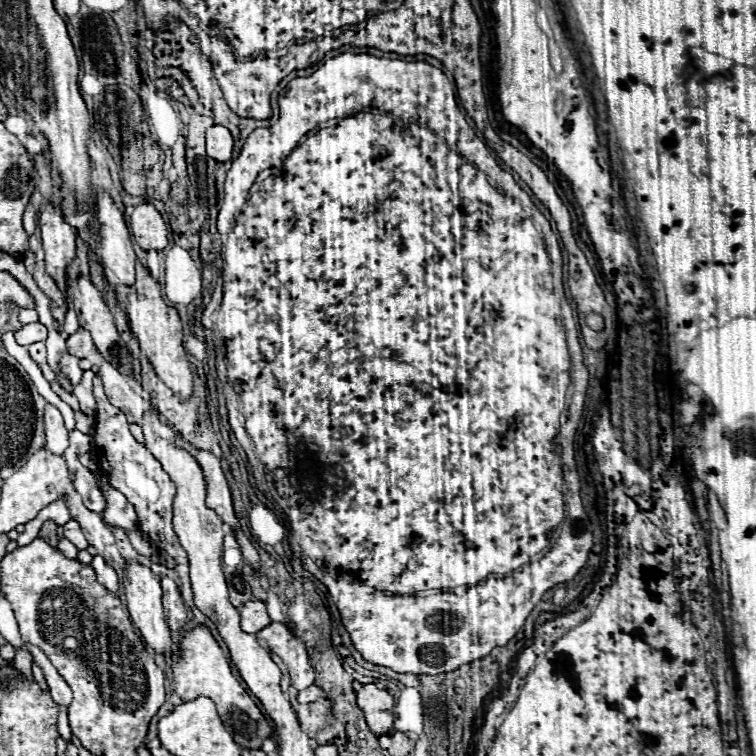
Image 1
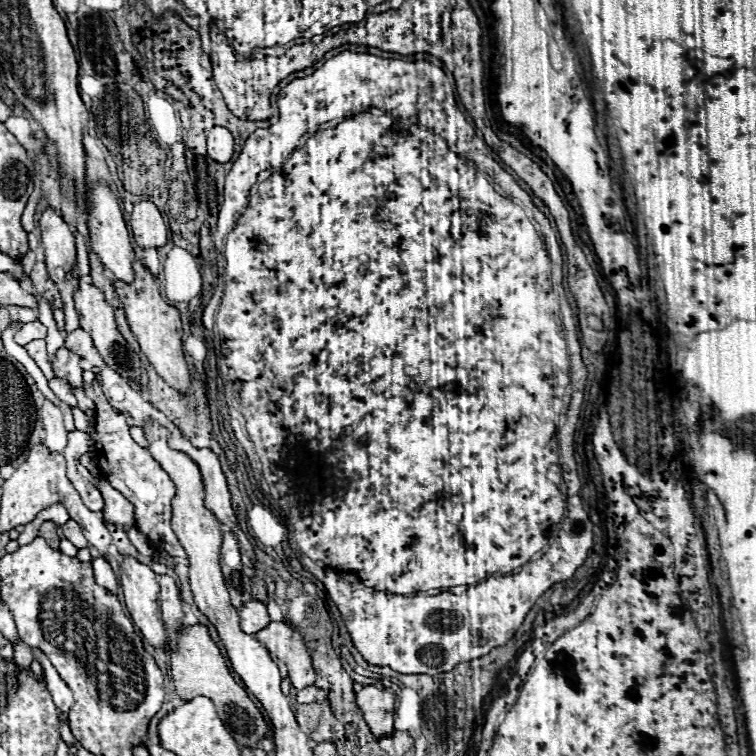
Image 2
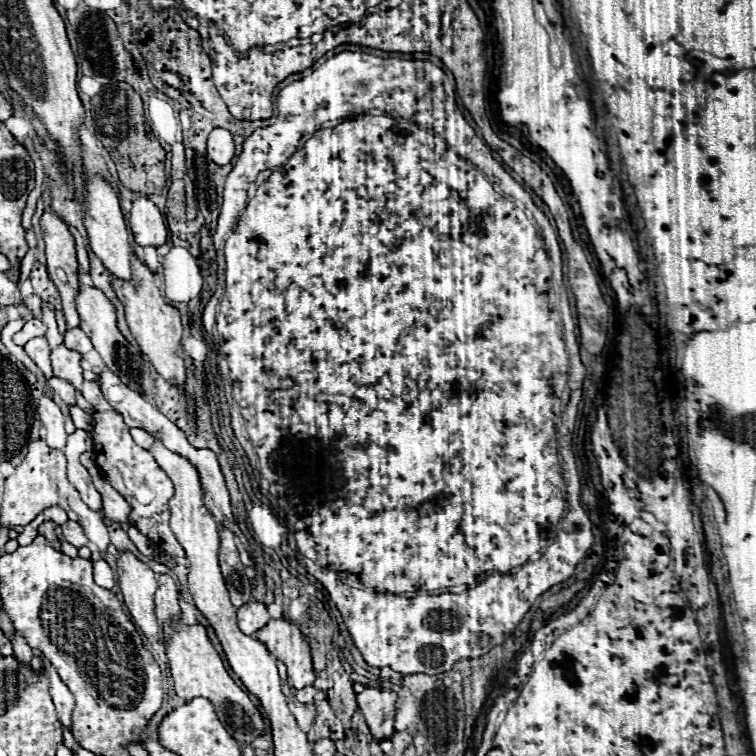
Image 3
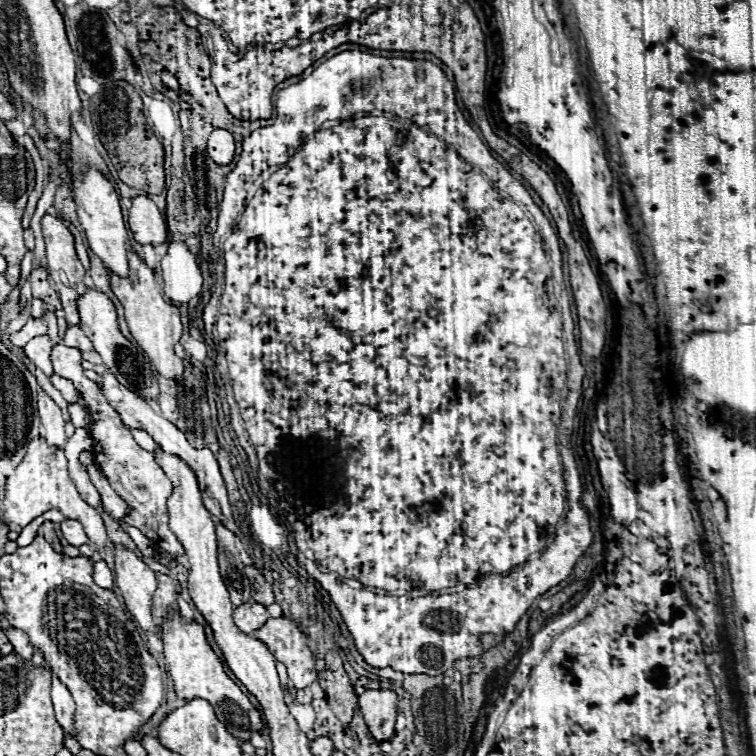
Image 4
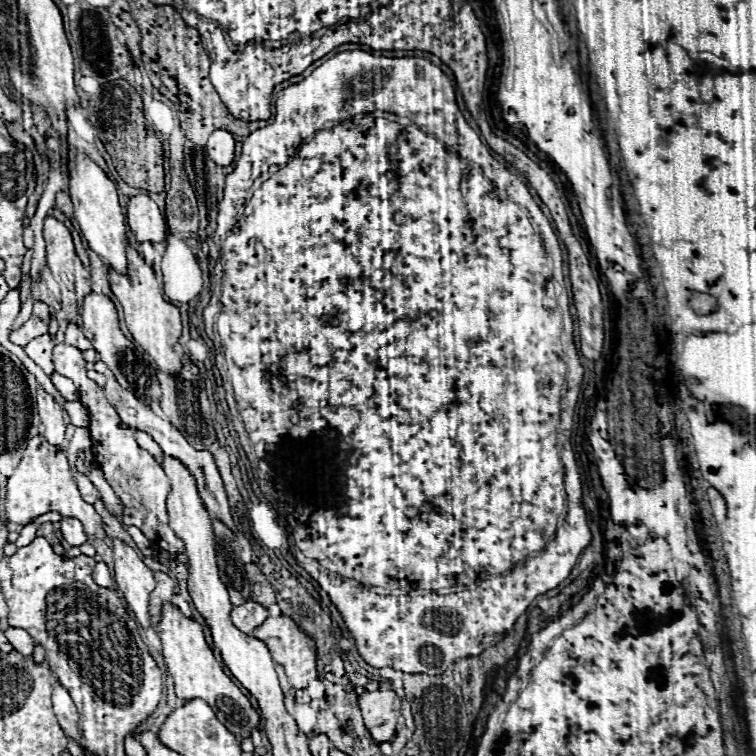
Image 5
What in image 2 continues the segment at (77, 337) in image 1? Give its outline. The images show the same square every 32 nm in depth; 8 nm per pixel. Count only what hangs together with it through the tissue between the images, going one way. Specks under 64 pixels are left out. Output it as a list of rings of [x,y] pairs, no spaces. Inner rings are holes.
[[[74,330],[74,332],[68,332],[66,334],[66,348],[74,354],[80,354],[84,356],[86,352],[90,352],[94,346],[92,346],[92,340],[90,336],[84,332],[84,330]]]

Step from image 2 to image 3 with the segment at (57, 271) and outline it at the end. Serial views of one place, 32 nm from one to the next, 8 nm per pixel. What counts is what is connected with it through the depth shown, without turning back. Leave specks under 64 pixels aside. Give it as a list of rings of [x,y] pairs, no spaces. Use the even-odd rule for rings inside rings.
[[[44,212],[44,216],[40,218],[40,226],[46,242],[48,274],[60,290],[62,282],[66,282],[70,276],[76,278],[76,272],[80,268],[74,250],[74,236],[70,234],[62,218],[58,218],[52,212]]]

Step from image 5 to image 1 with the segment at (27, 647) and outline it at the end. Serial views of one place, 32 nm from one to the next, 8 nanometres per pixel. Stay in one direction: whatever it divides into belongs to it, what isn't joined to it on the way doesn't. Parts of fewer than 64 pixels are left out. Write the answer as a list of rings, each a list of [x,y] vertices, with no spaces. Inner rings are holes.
[[[22,646],[22,648],[16,650],[16,656],[14,656],[12,664],[18,668],[20,674],[24,674],[26,678],[32,678],[32,670],[30,670],[30,666],[32,666],[32,656],[30,656],[30,652],[28,652],[26,646]]]

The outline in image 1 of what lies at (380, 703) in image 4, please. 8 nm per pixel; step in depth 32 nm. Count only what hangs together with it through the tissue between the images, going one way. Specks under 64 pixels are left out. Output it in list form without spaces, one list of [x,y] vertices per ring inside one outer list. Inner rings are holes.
[[[364,684],[362,690],[358,690],[358,706],[364,710],[366,722],[376,736],[392,732],[392,722],[394,722],[392,694],[376,688],[374,684]]]

